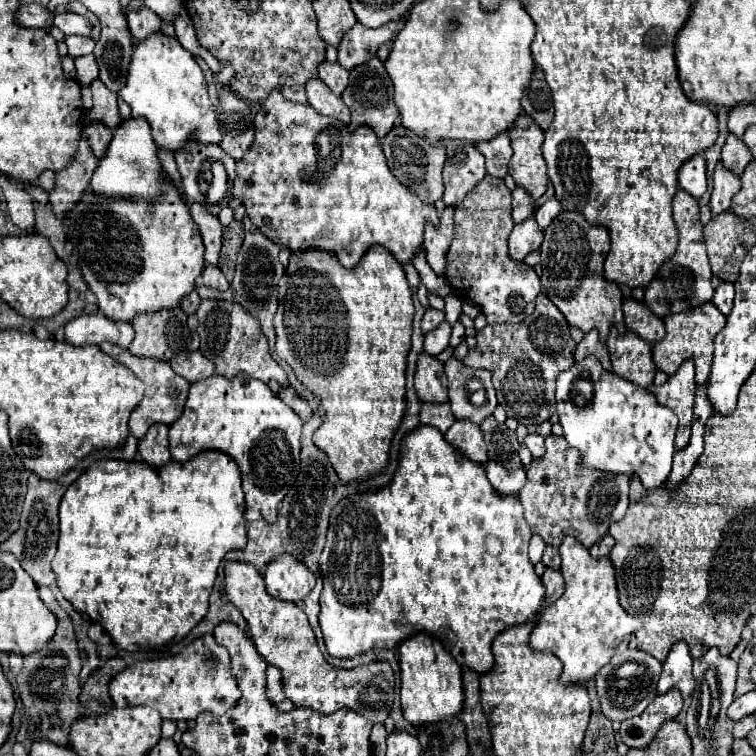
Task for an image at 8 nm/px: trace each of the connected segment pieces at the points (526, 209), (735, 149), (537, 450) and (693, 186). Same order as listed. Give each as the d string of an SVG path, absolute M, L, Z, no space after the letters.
M515 188L513 190L513 222L521 224L523 220L527 220L533 214L533 198L523 190L523 188Z
M729 134L725 146L723 146L723 152L721 152L721 164L731 170L733 174L741 176L745 166L753 160L751 152L747 150L747 146L743 144L743 140L739 140L737 136Z
M529 434L525 444L527 444L527 448L531 450L533 458L543 458L543 456L545 456L545 440L543 440L543 436L539 436L539 434Z
M701 154L687 160L679 170L679 186L693 198L701 198L707 190L707 166Z

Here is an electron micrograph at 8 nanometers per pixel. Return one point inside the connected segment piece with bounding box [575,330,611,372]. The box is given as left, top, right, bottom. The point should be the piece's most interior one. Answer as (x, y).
(590, 346)

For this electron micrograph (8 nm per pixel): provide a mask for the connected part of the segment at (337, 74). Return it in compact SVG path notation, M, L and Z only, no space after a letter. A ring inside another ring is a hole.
M323 62L319 64L319 78L331 88L333 94L341 96L343 90L347 88L347 82L349 82L349 72L343 70L339 64L329 64L329 62Z

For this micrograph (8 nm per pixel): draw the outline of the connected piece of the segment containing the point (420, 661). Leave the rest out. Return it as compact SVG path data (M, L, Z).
M415 634L413 638L407 638L397 650L401 656L401 708L405 720L413 726L423 726L459 716L465 694L461 666L453 660L453 656L427 634Z

